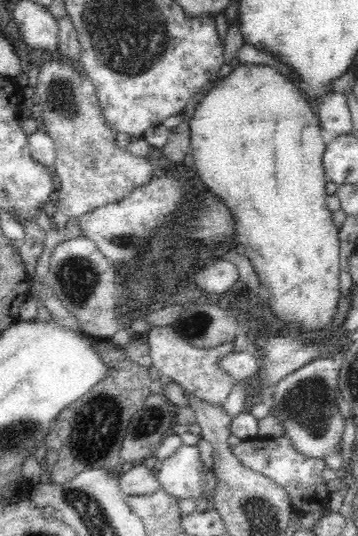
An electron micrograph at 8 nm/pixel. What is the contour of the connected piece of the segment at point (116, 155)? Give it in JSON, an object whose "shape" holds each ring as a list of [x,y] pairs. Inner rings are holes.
{"shape":[[[71,60],[45,61],[33,91],[41,98],[43,129],[55,144],[54,171],[61,181],[61,188],[58,208],[51,216],[58,224],[63,225],[70,217],[91,213],[101,205],[121,201],[136,187],[155,178],[155,164],[117,145],[117,131],[104,123],[92,79],[86,74],[79,75]]]}

